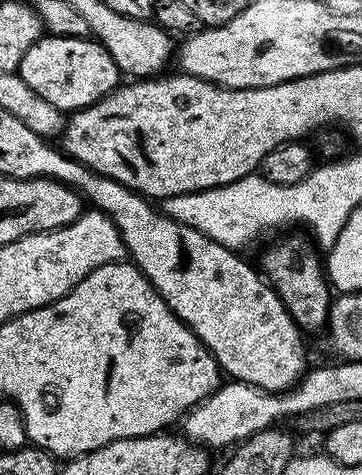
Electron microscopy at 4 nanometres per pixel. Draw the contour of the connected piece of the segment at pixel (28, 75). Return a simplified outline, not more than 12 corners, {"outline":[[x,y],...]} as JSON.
{"outline":[[42,35],[19,75],[58,111],[92,105],[119,83],[89,37]]}

